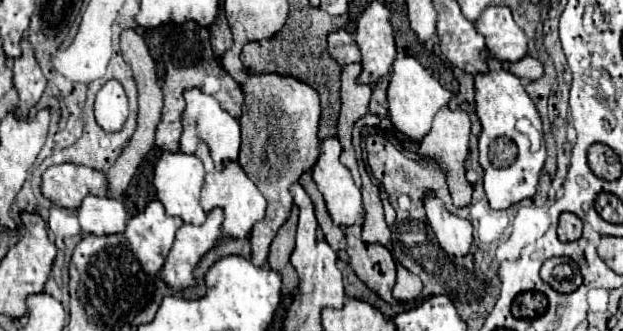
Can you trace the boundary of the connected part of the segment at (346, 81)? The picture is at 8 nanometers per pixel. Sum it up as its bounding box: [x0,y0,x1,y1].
[337,63,373,187]

